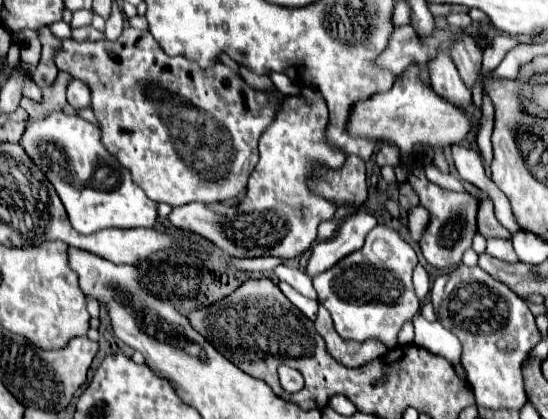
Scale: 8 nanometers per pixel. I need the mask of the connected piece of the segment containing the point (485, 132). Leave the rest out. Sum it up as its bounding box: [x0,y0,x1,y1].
[477,91,494,165]

